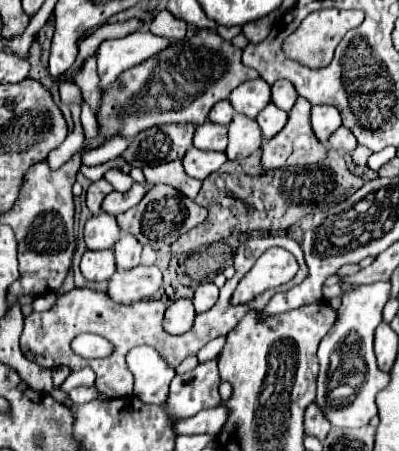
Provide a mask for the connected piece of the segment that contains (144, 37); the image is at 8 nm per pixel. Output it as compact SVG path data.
M135 31L131 35L121 37L121 39L107 39L107 41L103 41L99 45L99 49L97 49L97 73L101 77L101 81L99 81L101 85L99 87L107 89L117 79L119 73L123 73L123 71L135 67L137 63L153 57L155 51L161 51L161 49L169 47L169 43L173 43L173 41L171 39L157 39L157 35L155 37L151 35L151 31Z

